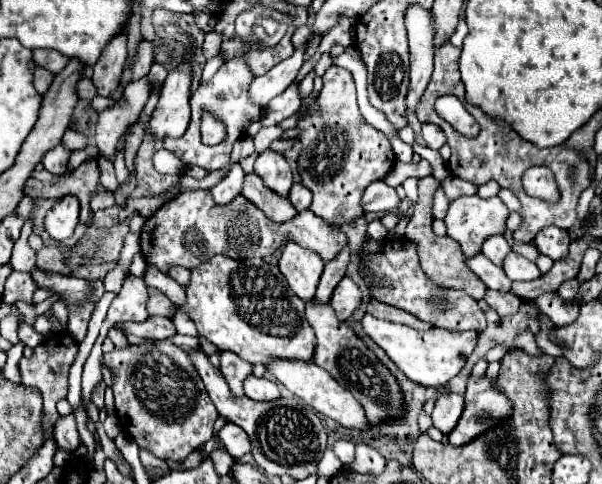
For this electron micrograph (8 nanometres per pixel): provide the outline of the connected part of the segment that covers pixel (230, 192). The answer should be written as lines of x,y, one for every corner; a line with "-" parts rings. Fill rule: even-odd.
236,163
236,165
232,165
230,173
228,173
216,187
210,189
214,201
216,201
218,205
226,205
226,203
230,203
234,197
242,195
242,181
244,181
244,171
242,171
240,163

